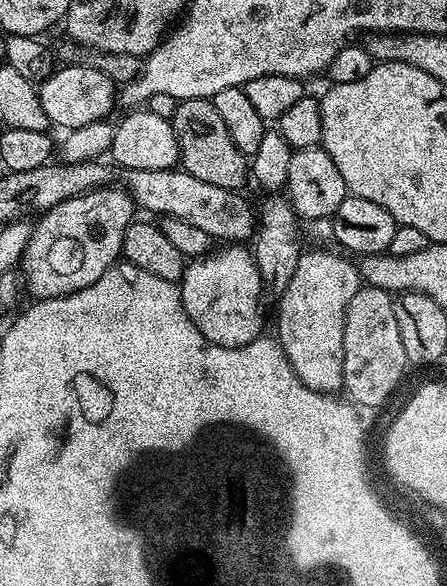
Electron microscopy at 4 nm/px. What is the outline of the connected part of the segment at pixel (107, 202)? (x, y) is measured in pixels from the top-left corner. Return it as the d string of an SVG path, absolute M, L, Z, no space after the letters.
M111 186L95 188L83 196L69 198L34 221L27 249L23 252L21 271L26 291L30 295L32 292L35 300L52 300L85 290L85 286L97 282L97 278L101 278L101 274L105 274L105 270L109 270L120 259L125 230L136 219L137 205L126 191L114 192L113 189Z

